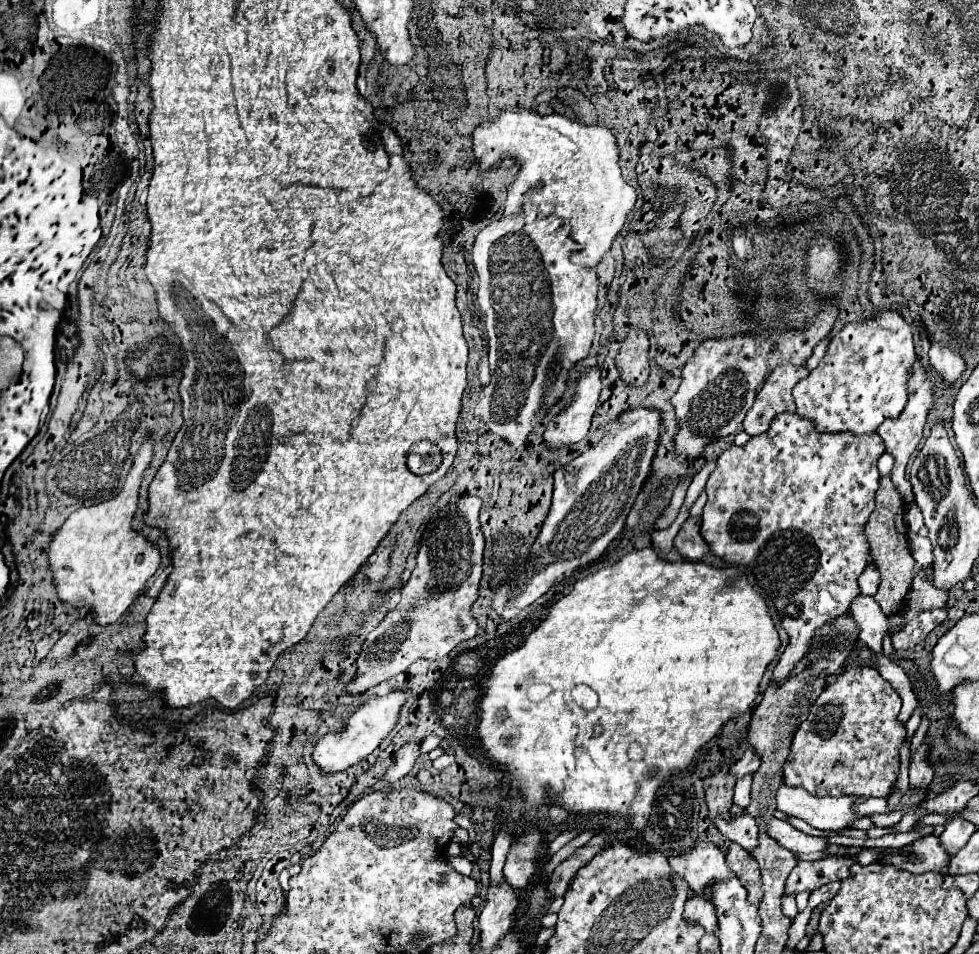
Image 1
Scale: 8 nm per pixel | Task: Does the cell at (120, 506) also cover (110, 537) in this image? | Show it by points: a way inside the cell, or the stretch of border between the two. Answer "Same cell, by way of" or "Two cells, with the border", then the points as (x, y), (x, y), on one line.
Same cell, by way of (119, 534)

